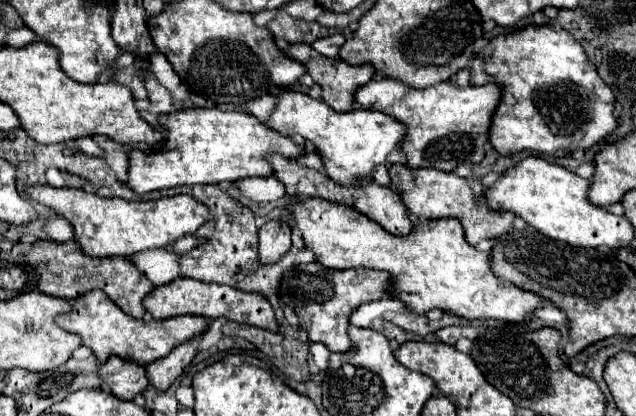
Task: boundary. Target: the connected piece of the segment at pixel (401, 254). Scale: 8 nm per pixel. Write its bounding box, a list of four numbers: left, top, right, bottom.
[286,198,546,322]

